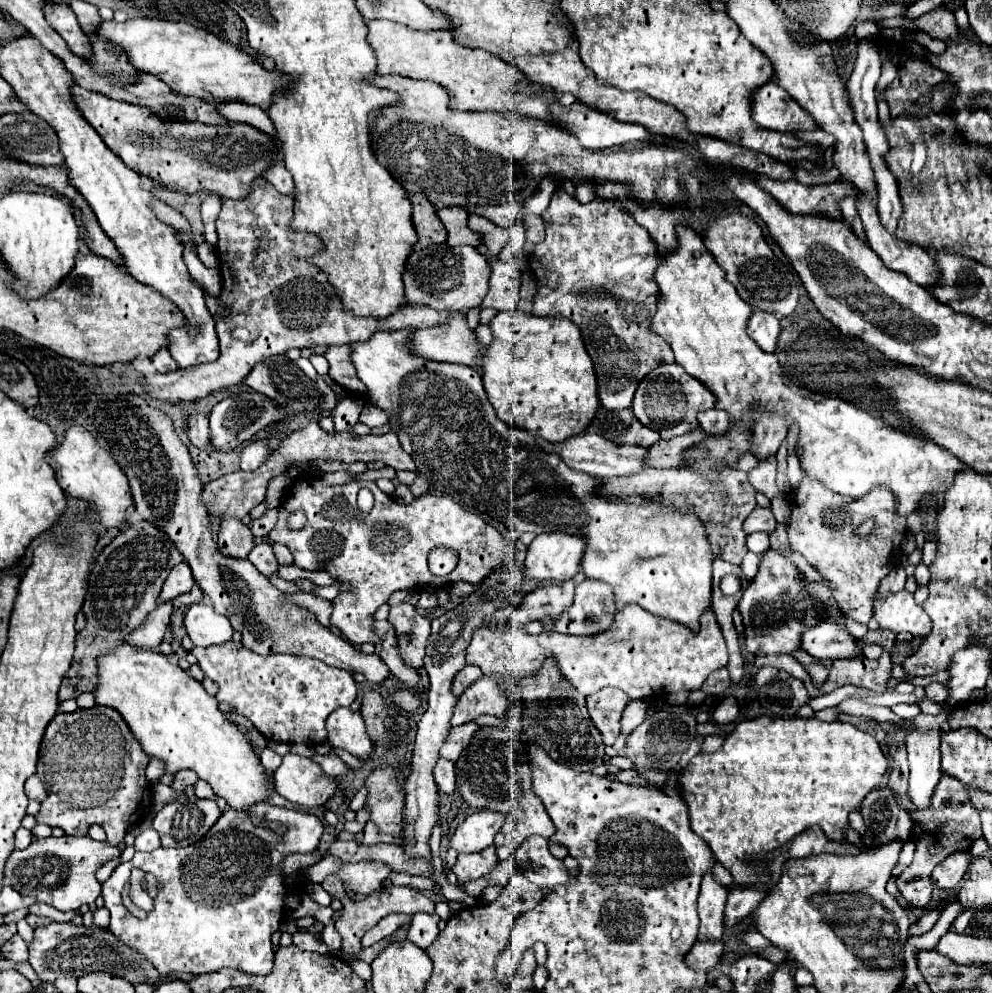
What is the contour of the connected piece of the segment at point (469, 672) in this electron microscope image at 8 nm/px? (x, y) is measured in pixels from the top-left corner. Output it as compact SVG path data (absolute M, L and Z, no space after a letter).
M465 665L459 673L457 673L457 679L453 681L453 695L463 695L463 691L469 687L469 685L473 685L479 677L481 677L483 673L481 673L481 669L479 667L475 667L475 665Z

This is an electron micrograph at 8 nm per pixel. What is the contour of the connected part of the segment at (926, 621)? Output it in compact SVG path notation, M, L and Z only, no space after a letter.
M905 589L889 595L883 603L875 599L875 617L879 621L879 629L889 629L893 633L911 633L921 639L931 631L931 619Z

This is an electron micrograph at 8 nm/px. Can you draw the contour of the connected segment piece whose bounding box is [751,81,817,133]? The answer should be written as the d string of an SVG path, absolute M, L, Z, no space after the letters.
M773 81L753 91L751 113L753 121L759 127L771 131L789 133L795 127L807 127L807 129L817 127L813 125L813 119L809 119L809 115L805 115L805 111L801 111L801 107L793 103L793 99L789 99L789 93L785 93L785 89L777 87L777 83Z

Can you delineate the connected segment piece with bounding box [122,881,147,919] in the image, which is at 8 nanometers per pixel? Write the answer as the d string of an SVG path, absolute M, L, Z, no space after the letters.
M127 881L124 890L122 892L122 902L125 905L125 907L137 918L139 919L145 919L147 917L147 912L140 909L134 903L131 902L131 899L129 898L129 891L130 891L130 882Z

